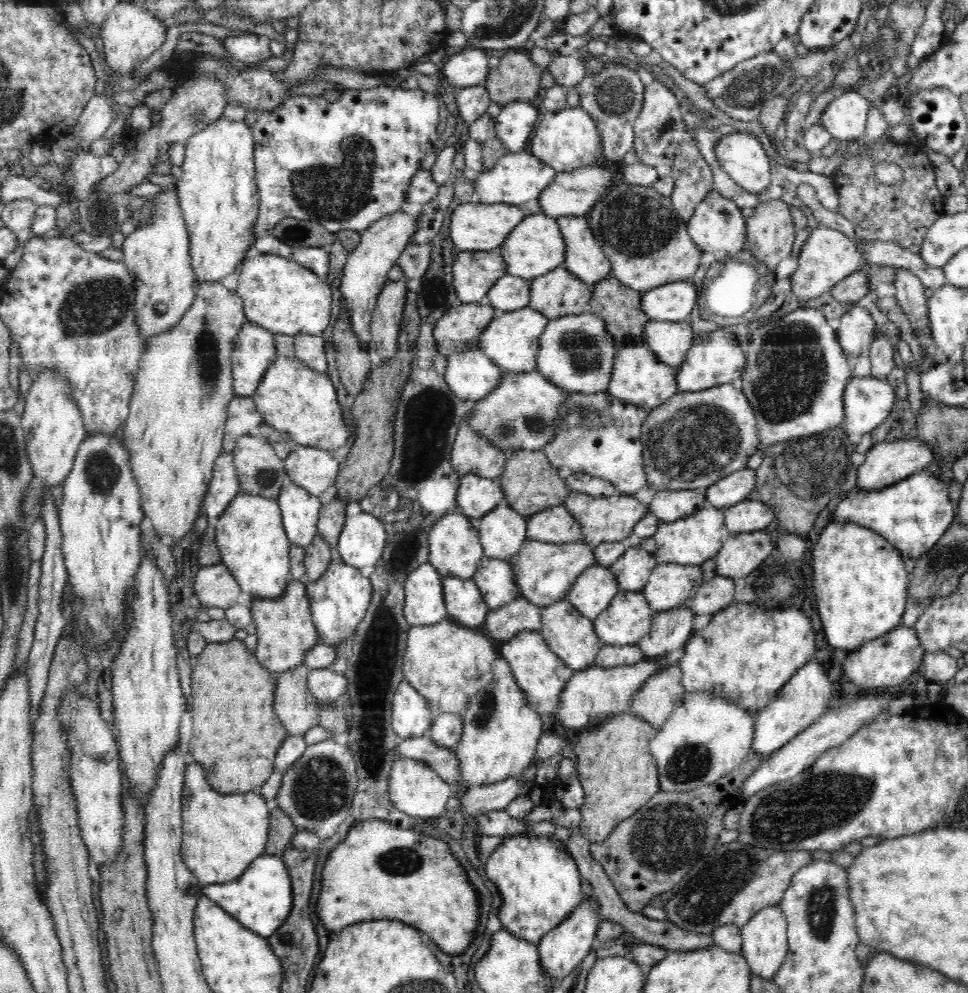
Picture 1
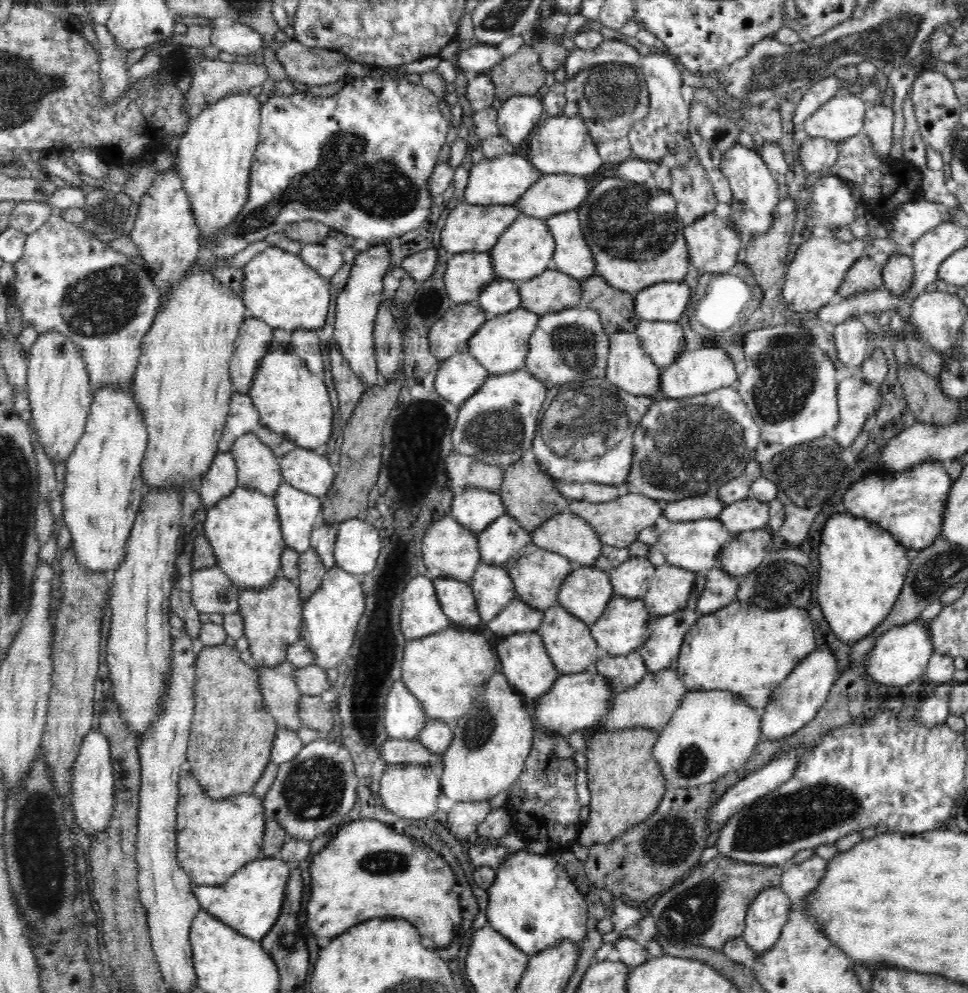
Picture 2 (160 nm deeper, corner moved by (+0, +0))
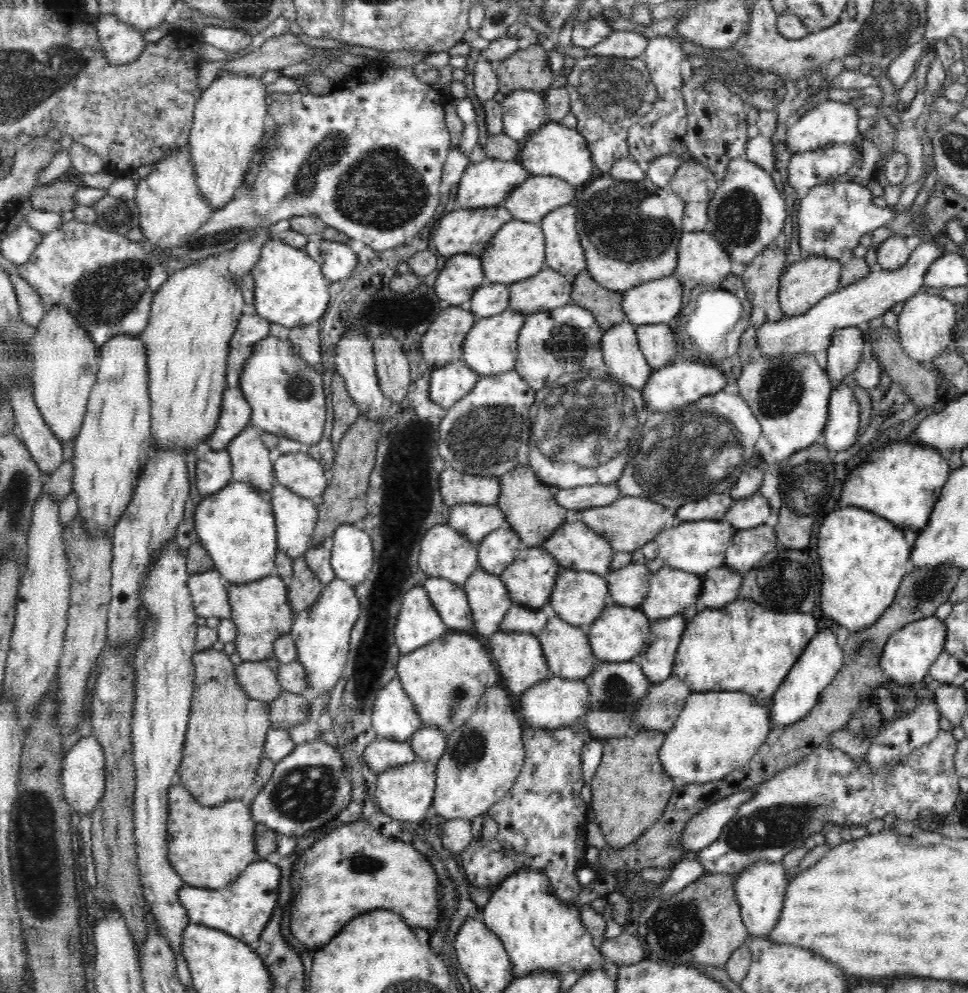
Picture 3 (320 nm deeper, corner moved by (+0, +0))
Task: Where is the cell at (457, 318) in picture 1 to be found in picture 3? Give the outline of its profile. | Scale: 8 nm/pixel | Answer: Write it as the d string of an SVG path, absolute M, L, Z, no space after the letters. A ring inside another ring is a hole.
M448 306L438 313L421 342L422 359L430 369L463 359L463 342L474 323L466 306Z

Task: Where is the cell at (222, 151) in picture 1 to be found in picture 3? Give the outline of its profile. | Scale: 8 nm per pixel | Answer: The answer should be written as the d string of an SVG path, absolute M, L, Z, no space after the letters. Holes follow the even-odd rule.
M222 73L202 91L199 100L196 101L192 130L190 130L187 145L191 152L192 167L196 171L198 189L214 210L232 202L234 193L242 188L253 162L252 156L266 132L264 130L264 118L267 114L266 95L266 85L260 81L260 77Z

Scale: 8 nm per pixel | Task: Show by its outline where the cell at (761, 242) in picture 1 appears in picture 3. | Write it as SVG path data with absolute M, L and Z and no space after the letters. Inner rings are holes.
M774 242L751 260L744 272L744 286L752 302L766 314L766 322L784 318L778 308L780 279L786 267L786 253Z

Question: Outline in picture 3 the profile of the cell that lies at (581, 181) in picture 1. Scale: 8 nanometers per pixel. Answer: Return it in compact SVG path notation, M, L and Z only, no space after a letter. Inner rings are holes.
M530 175L502 205L513 219L538 223L552 210L574 204L578 189L561 178Z

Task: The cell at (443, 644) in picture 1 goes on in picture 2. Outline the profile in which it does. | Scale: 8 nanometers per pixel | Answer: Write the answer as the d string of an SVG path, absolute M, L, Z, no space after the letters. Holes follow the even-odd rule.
M444 630L436 634L428 634L417 640L408 641L401 664L401 681L408 690L422 703L428 721L455 723L472 708L475 698L484 692L492 674L496 672L496 655L493 646L476 632L466 630Z

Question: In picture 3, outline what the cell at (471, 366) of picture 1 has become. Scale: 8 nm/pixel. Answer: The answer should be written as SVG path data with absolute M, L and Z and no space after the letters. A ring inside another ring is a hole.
M457 359L433 370L429 396L442 409L450 409L457 401L472 391L480 374L471 370L462 359Z

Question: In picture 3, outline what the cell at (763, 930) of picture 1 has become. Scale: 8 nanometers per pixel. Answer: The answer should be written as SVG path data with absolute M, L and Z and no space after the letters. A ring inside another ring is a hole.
M756 862L745 867L736 878L735 899L740 906L741 918L748 929L750 938L764 937L780 920L789 881L784 866L778 862Z

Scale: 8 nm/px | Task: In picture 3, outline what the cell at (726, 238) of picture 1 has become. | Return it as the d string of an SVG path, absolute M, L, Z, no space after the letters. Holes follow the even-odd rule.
M705 230L683 232L673 275L679 280L688 278L696 286L720 286L712 284L730 274L731 258L723 251L723 246Z

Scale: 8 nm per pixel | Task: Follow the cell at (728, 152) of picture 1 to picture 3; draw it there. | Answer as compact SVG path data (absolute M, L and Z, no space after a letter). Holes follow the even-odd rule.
M740 156L729 163L728 171L709 200L705 231L710 232L723 246L731 262L748 266L751 260L762 254L780 236L788 208L784 195L774 186L770 172L747 158Z

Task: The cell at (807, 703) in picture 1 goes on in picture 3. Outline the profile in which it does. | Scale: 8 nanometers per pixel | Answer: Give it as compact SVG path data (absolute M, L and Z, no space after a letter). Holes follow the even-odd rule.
M831 629L821 630L798 657L794 668L776 689L769 708L770 726L785 727L801 721L816 706L823 690L836 678L844 666L844 653L838 646L837 633Z

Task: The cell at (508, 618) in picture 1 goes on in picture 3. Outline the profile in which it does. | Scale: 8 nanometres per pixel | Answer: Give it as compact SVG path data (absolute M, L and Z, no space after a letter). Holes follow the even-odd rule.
M511 605L500 623L500 630L507 633L530 633L537 635L547 624L548 614L542 608L532 609Z

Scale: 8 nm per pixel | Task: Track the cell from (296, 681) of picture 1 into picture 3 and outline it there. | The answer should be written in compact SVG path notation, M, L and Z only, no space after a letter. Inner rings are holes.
M273 656L256 662L246 661L235 666L235 675L252 700L269 704L282 692L277 677L279 664Z

